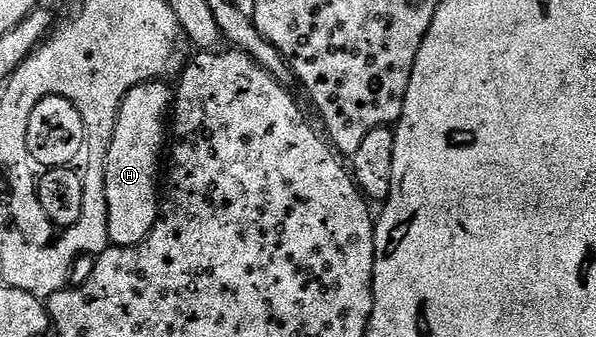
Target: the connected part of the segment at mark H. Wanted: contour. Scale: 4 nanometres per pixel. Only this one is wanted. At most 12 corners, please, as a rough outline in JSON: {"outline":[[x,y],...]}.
{"outline":[[168,83],[123,98],[105,159],[110,245],[151,234],[163,184]]}

